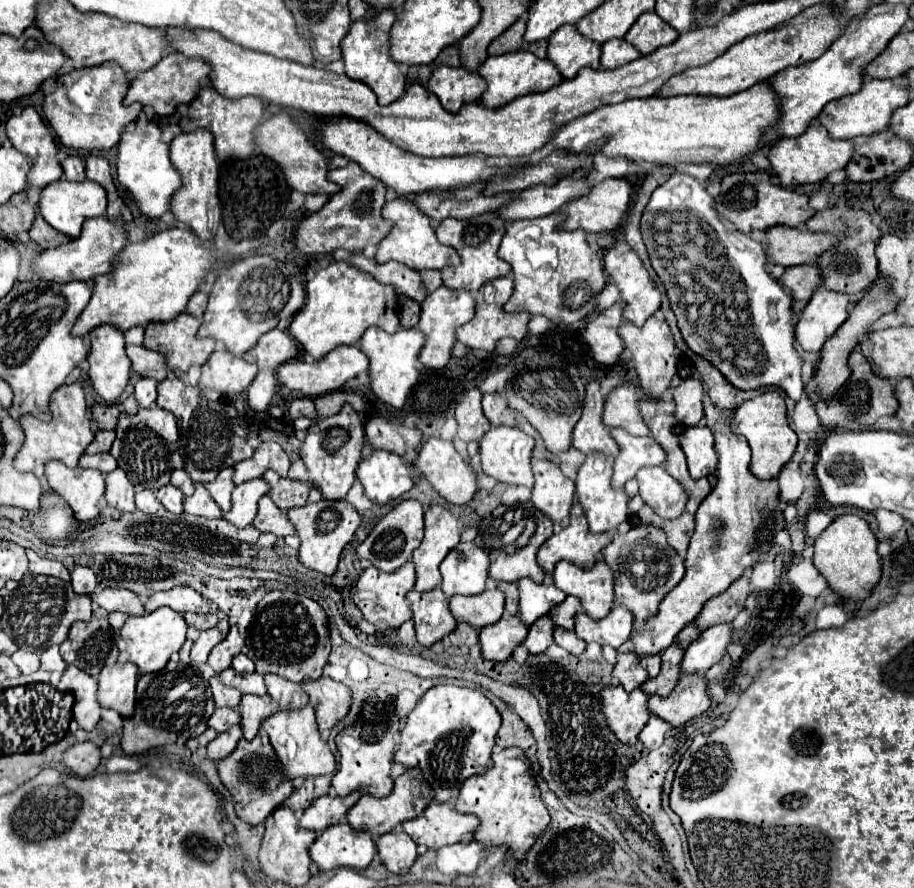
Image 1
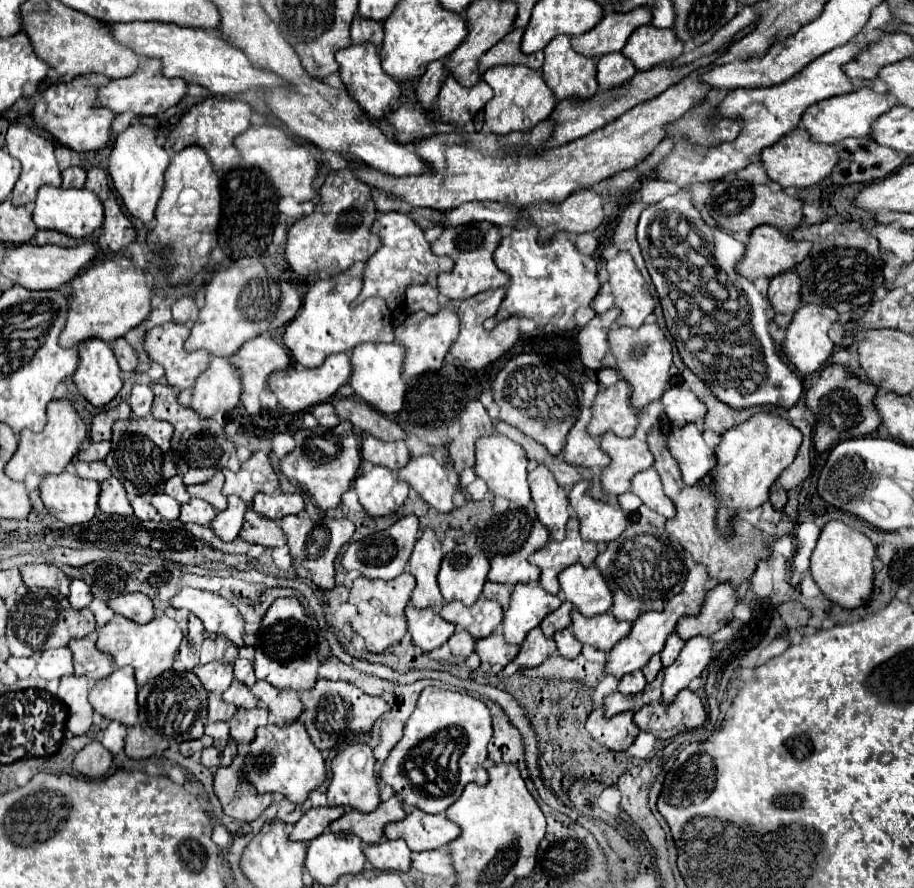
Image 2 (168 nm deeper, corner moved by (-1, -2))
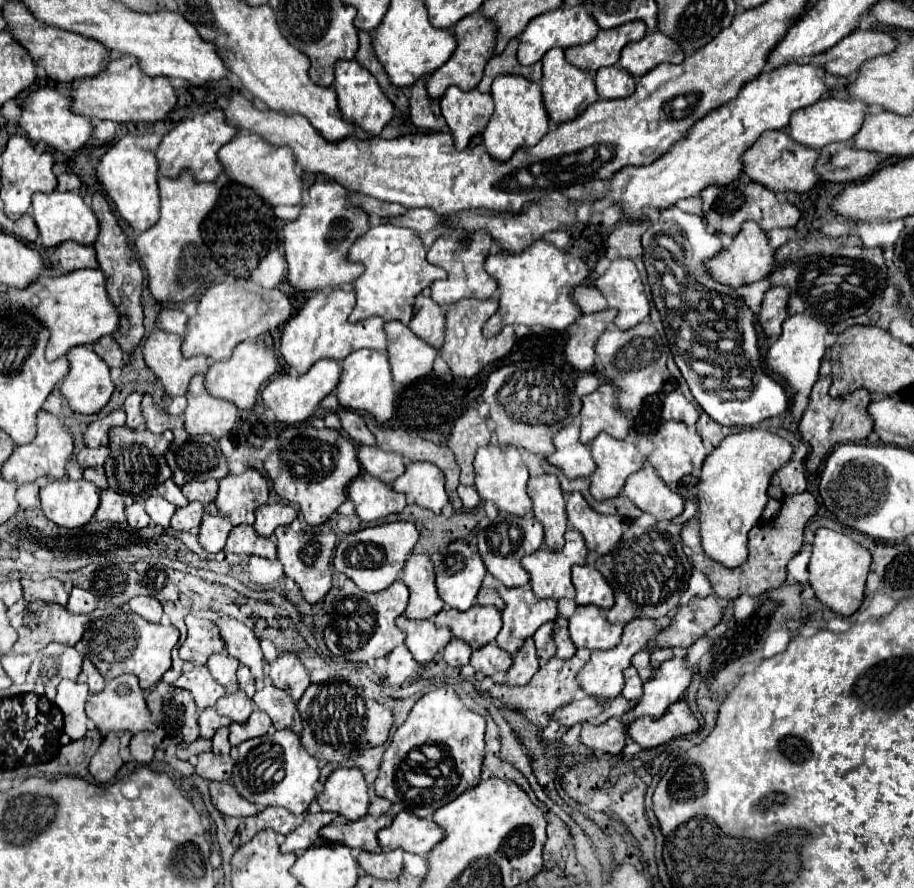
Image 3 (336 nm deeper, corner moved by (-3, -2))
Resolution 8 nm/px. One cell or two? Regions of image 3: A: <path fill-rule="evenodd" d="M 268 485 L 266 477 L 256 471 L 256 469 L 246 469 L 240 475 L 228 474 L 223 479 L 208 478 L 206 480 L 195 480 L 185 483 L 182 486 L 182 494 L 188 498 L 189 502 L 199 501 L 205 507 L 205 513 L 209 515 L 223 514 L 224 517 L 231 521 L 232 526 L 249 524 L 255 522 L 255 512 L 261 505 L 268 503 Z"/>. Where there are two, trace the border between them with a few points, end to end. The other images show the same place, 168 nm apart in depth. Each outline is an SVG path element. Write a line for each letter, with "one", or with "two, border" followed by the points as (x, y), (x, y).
A: two, border (219, 480), (214, 505), (220, 512)

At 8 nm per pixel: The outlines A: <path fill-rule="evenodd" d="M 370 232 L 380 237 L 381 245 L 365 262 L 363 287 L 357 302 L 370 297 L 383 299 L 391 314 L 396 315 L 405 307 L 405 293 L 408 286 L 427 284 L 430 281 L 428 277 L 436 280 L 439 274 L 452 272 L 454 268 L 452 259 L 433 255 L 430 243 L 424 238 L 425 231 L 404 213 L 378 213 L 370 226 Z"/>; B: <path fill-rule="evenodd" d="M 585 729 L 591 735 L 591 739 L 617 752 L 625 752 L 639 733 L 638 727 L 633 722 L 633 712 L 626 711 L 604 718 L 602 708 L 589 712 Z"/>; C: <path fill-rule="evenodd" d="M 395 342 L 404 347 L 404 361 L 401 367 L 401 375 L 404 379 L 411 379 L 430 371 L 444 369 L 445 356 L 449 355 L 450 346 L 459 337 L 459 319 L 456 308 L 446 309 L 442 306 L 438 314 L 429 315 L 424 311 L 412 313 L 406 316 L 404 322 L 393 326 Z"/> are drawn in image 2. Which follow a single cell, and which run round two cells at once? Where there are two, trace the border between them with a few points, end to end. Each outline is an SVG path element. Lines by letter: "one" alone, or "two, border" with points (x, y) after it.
A: one
B: one
C: one

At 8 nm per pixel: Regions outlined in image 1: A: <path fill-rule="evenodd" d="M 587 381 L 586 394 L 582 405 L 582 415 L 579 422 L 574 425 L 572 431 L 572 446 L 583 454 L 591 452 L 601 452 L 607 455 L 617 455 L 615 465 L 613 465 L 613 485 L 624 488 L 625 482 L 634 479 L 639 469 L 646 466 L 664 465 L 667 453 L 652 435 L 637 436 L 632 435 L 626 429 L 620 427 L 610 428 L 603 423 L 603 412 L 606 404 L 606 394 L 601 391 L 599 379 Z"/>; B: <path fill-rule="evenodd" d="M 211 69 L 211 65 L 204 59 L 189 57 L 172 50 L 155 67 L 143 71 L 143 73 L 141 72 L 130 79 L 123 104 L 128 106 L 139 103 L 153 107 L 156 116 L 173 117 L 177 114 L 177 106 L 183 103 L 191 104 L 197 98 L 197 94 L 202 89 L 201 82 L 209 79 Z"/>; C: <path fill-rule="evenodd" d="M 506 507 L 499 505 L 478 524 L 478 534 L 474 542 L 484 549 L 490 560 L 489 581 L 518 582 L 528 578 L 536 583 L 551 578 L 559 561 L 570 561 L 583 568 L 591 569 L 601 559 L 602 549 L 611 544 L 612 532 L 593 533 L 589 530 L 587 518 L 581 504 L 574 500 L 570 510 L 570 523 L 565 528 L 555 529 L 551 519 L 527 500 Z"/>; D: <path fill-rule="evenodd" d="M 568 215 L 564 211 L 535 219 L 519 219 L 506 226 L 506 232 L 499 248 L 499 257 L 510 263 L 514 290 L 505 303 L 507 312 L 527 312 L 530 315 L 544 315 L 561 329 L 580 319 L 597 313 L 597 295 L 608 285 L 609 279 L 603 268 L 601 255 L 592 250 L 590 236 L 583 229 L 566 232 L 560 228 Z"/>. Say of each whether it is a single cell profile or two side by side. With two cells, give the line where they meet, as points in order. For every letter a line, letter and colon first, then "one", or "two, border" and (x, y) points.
A: two, border (610, 428), (610, 434), (618, 445), (618, 454)
B: one
C: two, border (556, 530), (536, 552), (536, 562), (544, 570), (547, 577)
D: one

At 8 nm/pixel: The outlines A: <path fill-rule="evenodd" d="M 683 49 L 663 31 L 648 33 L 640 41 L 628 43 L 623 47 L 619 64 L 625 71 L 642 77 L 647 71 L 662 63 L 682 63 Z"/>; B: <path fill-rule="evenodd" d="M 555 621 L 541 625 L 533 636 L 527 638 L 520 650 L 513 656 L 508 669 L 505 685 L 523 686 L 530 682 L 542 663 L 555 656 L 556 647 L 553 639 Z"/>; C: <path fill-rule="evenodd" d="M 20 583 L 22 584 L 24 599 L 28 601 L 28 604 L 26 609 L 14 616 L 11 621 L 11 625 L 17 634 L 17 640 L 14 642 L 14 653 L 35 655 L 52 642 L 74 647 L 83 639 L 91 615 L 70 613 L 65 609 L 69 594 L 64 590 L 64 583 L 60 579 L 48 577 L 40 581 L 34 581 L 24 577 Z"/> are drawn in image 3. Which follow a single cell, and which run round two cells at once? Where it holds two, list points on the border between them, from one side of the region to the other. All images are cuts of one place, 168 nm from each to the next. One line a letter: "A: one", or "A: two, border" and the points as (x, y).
A: one
B: two, border (533, 636), (536, 654), (542, 662)
C: two, border (28, 602), (40, 599), (48, 602), (57, 602), (64, 606)

